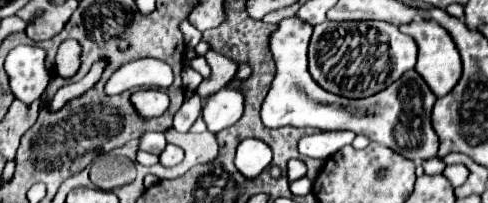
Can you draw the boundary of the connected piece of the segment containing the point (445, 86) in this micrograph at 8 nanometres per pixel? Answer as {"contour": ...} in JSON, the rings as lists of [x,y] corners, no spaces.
{"contour":[[[413,21],[409,25],[401,25],[399,31],[405,35],[411,35],[417,41],[417,47],[419,47],[419,59],[417,59],[417,67],[415,67],[417,73],[425,79],[425,83],[435,93],[435,97],[447,95],[461,79],[461,57],[459,57],[459,51],[455,47],[451,35],[447,35],[443,31],[443,27],[439,27],[437,23],[431,23],[431,21]]]}

